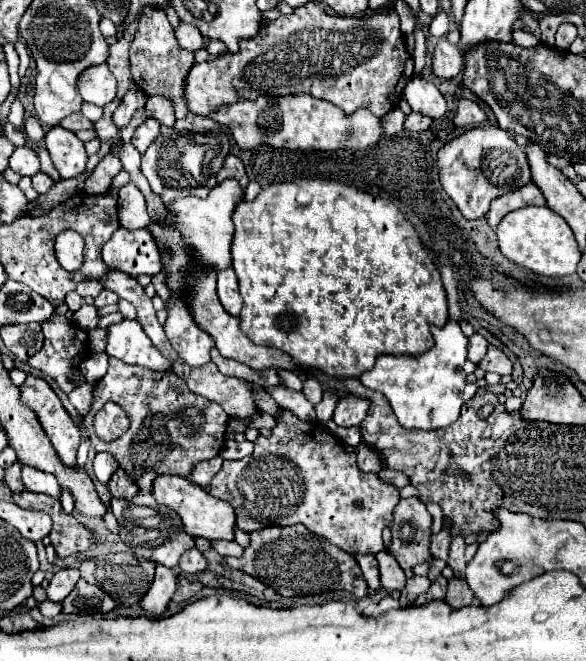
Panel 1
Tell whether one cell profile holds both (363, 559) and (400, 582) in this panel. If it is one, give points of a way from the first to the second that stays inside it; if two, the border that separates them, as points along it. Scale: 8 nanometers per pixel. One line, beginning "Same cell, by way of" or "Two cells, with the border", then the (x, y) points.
Two cells, with the border (375, 555), (376, 560), (379, 564), (381, 590)

